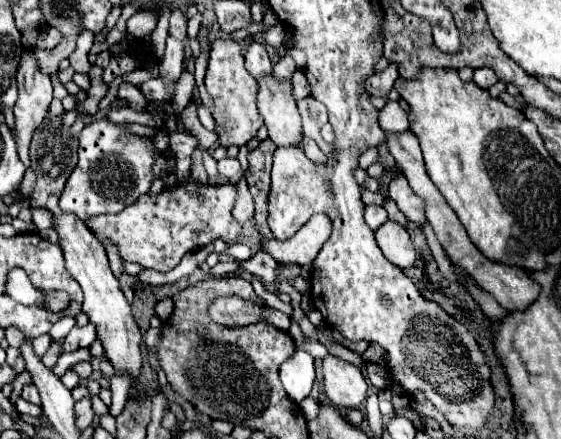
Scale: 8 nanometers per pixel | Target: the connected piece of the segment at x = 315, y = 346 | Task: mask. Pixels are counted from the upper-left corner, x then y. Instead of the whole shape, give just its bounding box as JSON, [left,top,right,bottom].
[299,336,329,359]

